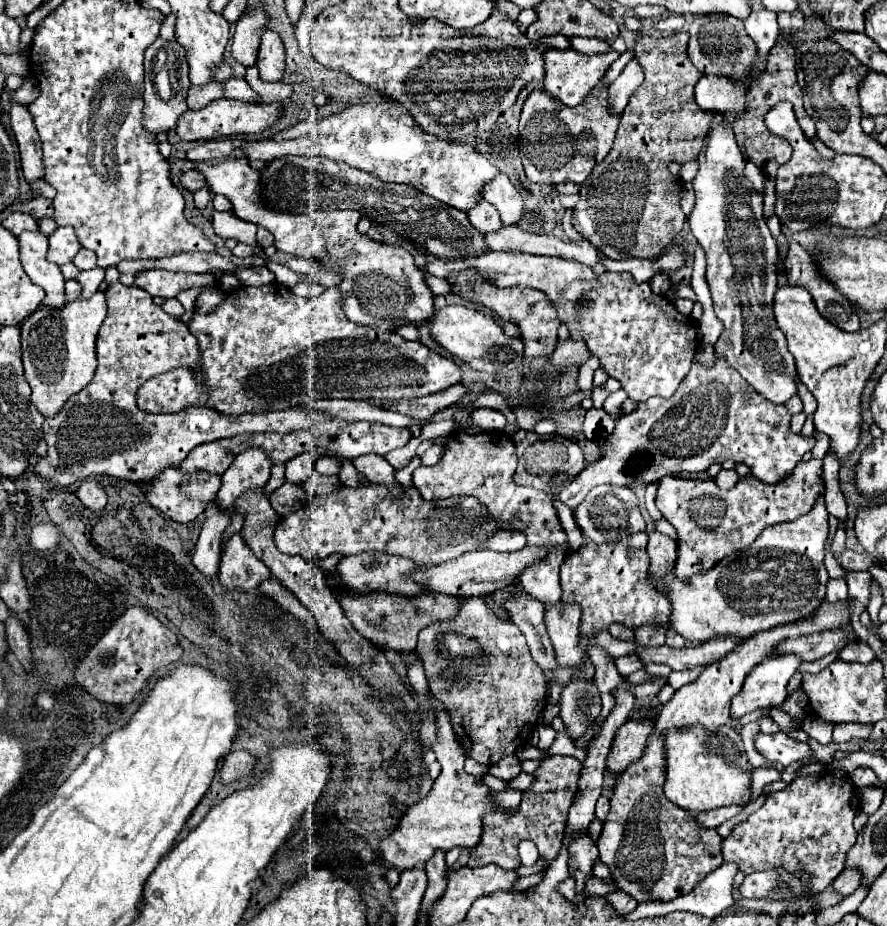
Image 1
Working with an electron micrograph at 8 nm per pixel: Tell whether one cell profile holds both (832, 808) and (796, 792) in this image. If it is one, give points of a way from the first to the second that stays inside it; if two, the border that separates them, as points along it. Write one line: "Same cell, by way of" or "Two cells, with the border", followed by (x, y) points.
Same cell, by way of (825, 797), (804, 802)

